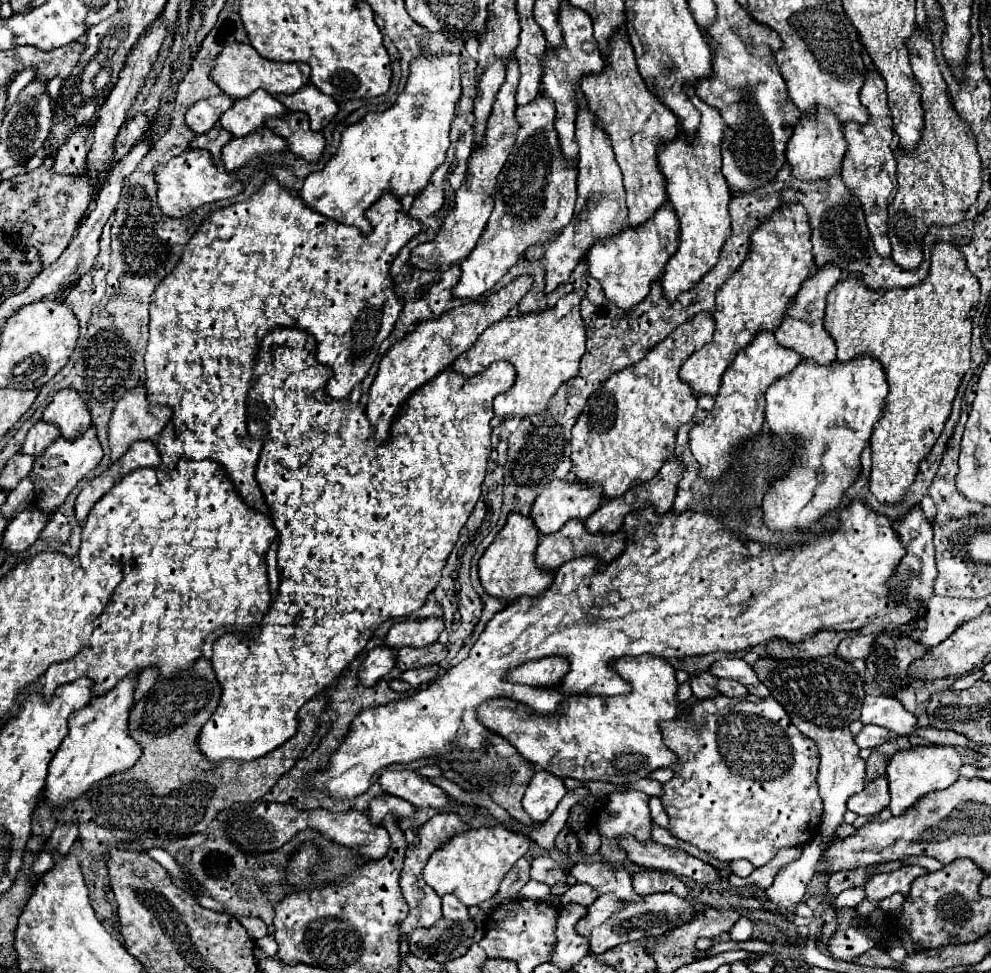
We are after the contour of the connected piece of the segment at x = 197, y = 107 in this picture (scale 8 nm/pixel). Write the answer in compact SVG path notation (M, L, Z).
M224 93L222 95L216 95L216 97L208 97L208 99L202 99L198 103L194 103L188 111L186 111L186 127L192 129L196 135L202 135L206 131L210 131L220 115L224 111L228 111L232 107L232 99L226 97Z

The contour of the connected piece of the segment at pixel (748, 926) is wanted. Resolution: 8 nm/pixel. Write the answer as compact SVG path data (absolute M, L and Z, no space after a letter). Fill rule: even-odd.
M740 917L740 919L732 925L732 929L730 929L728 933L730 933L730 939L732 939L732 941L742 941L742 935L744 935L744 937L750 937L750 935L752 935L752 921Z

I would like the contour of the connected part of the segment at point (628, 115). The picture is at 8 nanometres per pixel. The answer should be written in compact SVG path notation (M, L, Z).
M624 27L610 37L610 53L604 57L604 69L598 75L584 75L580 89L610 137L616 163L624 177L628 225L638 227L666 201L666 181L658 171L656 151L662 143L672 141L678 135L678 119L640 77Z

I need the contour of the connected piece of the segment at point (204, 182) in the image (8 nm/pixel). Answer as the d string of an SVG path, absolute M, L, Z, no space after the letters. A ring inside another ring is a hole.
M186 149L186 153L170 159L166 165L158 165L154 169L154 181L158 185L158 205L168 217L190 215L204 203L228 199L244 191L240 179L234 173L220 171L210 161L210 153L206 153L204 149Z

